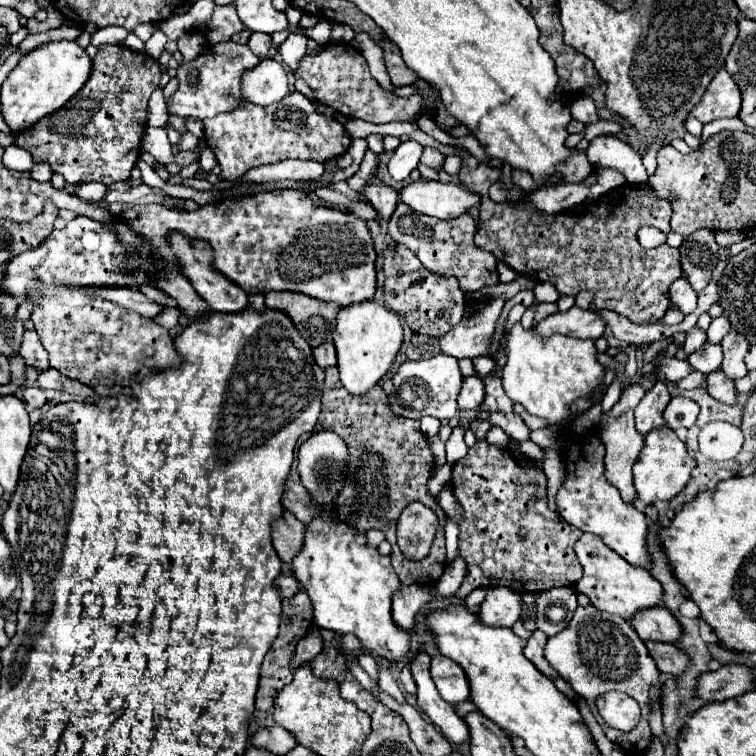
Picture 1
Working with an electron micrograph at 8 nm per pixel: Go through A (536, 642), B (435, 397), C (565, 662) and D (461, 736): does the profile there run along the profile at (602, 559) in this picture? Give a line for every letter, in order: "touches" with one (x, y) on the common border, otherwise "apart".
A: apart
B: apart
C: touches (609, 613)
D: apart

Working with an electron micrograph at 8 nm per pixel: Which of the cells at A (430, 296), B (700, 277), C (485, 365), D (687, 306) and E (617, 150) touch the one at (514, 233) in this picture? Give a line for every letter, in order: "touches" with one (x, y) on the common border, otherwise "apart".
A: apart
B: touches (680, 261)
C: apart
D: touches (668, 290)
E: touches (635, 184)

